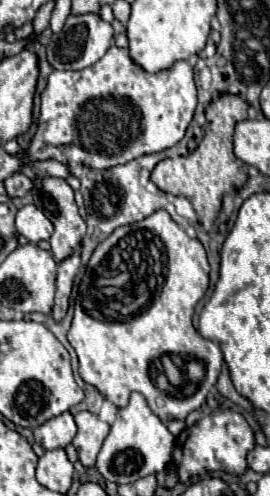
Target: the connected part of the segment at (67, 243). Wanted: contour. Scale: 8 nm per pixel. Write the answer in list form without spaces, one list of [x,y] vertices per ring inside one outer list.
[[[43,176],[39,184],[35,184],[33,188],[33,202],[39,210],[43,210],[43,214],[53,222],[55,232],[51,236],[51,254],[55,256],[55,260],[63,260],[67,258],[71,252],[77,250],[81,238],[85,236],[85,220],[79,216],[77,212],[77,204],[75,204],[75,196],[73,196],[73,188],[63,180],[63,178],[53,178],[53,176]]]

